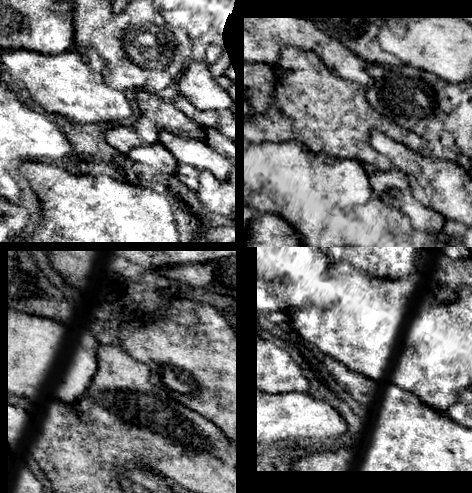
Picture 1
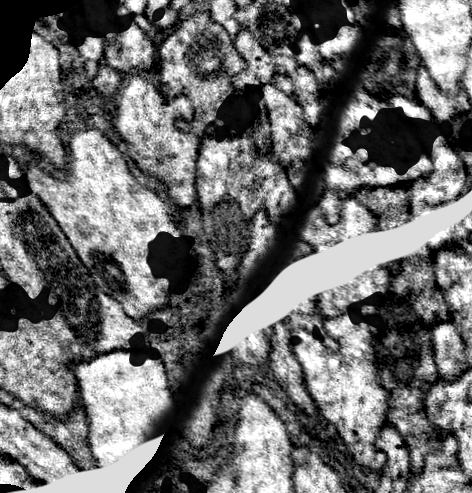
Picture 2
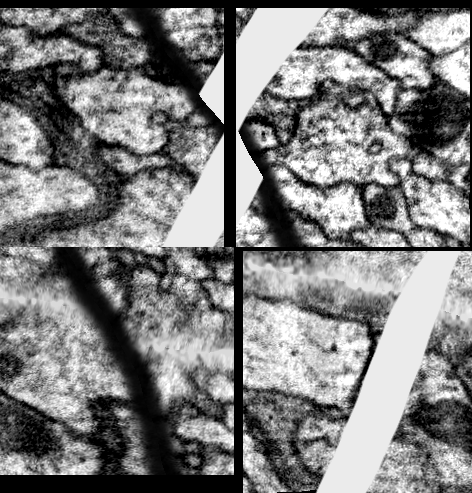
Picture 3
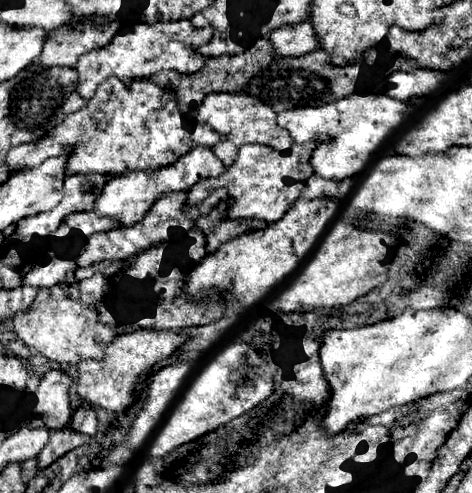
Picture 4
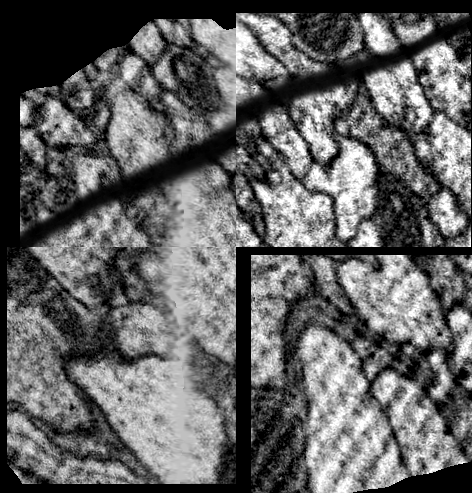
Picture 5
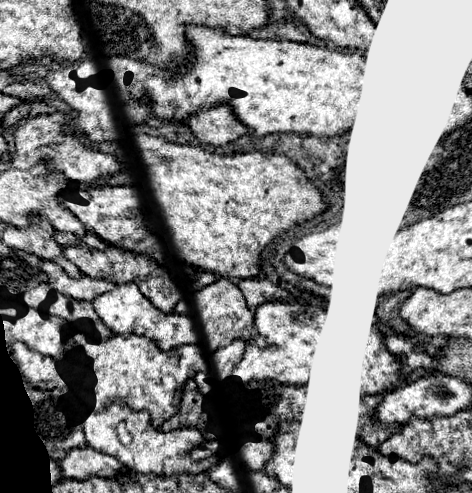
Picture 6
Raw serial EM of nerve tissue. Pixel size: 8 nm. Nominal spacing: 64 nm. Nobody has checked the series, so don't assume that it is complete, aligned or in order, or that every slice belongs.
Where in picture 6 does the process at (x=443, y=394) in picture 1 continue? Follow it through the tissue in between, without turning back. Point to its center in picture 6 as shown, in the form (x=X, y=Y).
(x=219, y=313)

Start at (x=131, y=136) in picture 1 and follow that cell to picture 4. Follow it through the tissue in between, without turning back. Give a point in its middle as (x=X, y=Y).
(x=85, y=421)

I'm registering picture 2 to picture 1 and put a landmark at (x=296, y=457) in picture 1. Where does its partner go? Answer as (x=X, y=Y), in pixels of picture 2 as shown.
(x=218, y=456)

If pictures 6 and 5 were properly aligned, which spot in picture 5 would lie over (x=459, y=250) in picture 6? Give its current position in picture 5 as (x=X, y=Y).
(x=350, y=435)

